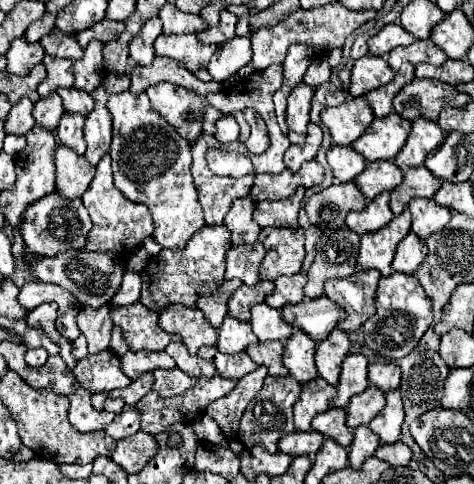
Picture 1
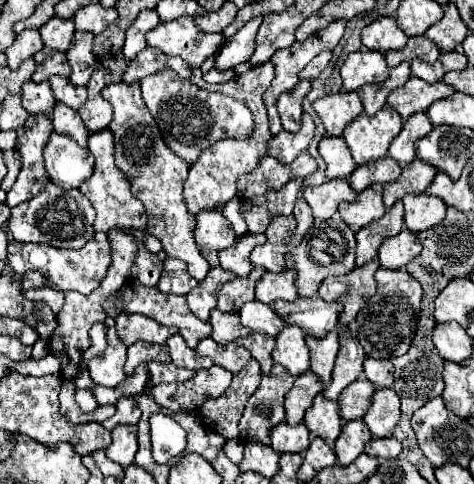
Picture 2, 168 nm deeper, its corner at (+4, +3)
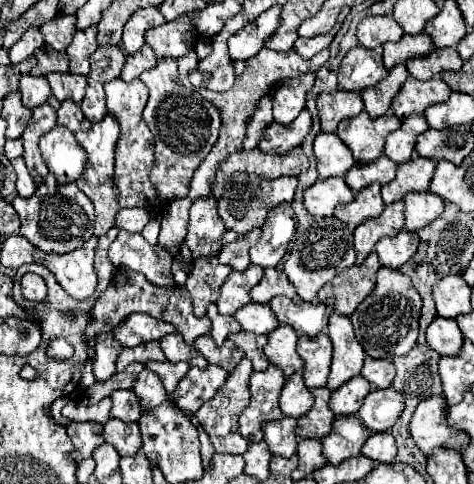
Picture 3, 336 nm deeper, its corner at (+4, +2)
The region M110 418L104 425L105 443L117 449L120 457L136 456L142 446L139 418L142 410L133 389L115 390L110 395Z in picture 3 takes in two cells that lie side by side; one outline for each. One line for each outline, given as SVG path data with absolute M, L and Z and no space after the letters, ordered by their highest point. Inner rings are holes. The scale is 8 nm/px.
M133 389L115 390L110 398L112 401L111 418L122 420L122 422L138 422L141 418L142 410Z
M110 417L104 425L103 438L117 449L120 457L136 456L142 446L138 422L122 422Z

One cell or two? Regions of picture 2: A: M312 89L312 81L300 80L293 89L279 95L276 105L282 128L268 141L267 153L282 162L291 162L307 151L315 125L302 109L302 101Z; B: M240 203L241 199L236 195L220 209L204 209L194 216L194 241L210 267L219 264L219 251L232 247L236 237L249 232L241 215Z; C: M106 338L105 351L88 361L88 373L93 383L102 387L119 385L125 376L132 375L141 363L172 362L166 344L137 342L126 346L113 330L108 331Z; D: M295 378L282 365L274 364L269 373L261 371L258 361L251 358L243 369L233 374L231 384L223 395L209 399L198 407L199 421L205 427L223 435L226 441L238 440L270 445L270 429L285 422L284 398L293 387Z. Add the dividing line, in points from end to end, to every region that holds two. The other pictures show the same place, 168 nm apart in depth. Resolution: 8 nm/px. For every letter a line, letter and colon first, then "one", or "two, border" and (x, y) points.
A: two, border (304, 112), (301, 115), (299, 127), (294, 132), (282, 128)
B: two, border (220, 208), (220, 212), (228, 221), (236, 236)
C: two, border (127, 346), (123, 365), (126, 375)
D: two, border (262, 372), (259, 384), (246, 401), (238, 419), (238, 439)

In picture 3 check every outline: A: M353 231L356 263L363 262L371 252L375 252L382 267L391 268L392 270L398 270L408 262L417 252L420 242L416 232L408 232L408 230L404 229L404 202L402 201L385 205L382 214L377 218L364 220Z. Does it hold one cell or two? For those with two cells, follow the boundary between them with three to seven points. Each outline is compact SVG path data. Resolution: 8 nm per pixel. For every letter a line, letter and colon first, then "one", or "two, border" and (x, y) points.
A: two, border (403, 228), (394, 235), (382, 237), (374, 245), (374, 251)

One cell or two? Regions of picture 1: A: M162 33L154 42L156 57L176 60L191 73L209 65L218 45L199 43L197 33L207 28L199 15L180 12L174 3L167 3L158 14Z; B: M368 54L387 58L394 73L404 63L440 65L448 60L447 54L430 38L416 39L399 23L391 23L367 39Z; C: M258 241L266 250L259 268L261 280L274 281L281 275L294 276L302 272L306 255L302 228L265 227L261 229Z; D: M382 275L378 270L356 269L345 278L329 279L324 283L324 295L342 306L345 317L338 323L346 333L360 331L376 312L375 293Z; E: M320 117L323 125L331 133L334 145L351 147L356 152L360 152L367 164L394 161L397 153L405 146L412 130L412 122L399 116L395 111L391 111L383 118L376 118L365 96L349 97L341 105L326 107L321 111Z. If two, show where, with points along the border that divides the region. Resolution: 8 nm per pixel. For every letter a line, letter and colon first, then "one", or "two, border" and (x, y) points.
A: two, border (161, 33), (177, 34), (189, 32), (196, 34)
B: two, border (416, 39), (407, 45), (395, 47), (387, 57)
C: one
D: one
E: two, border (375, 117), (363, 132), (350, 146)

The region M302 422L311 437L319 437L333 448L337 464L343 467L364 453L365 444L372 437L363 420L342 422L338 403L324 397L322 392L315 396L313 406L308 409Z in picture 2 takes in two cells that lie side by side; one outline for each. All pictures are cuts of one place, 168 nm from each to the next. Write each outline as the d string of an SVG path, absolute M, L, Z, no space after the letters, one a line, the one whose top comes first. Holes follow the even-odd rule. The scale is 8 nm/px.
M322 392L315 396L313 406L308 409L302 422L311 437L323 439L331 448L334 448L344 424L339 416L338 403L324 397Z
M363 420L344 422L333 448L337 464L343 467L350 465L361 453L364 453L365 444L371 440L371 437L371 431L363 424Z

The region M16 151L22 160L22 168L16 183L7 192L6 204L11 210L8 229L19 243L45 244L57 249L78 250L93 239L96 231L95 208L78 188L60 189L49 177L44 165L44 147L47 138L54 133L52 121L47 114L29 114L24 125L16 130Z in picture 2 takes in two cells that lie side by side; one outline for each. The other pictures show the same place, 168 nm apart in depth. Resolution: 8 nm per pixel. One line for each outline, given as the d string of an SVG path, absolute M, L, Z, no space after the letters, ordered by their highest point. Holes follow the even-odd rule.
M29 114L16 133L15 149L21 156L22 168L16 183L7 192L6 204L9 208L39 195L50 180L44 165L43 151L47 138L54 133L54 129L47 114Z
M51 180L39 195L10 210L8 229L14 241L19 243L45 244L57 249L78 250L91 241L96 233L94 230L96 212L89 198L78 188L60 189Z

